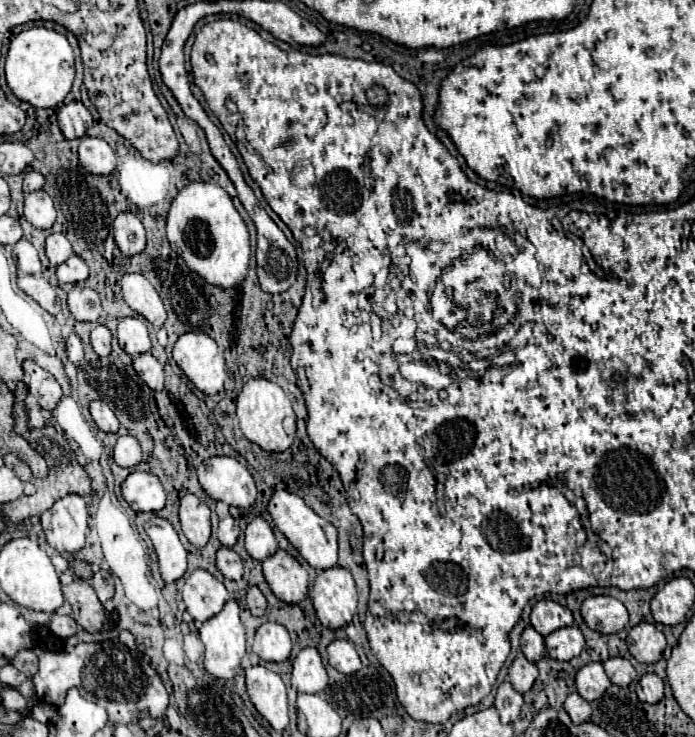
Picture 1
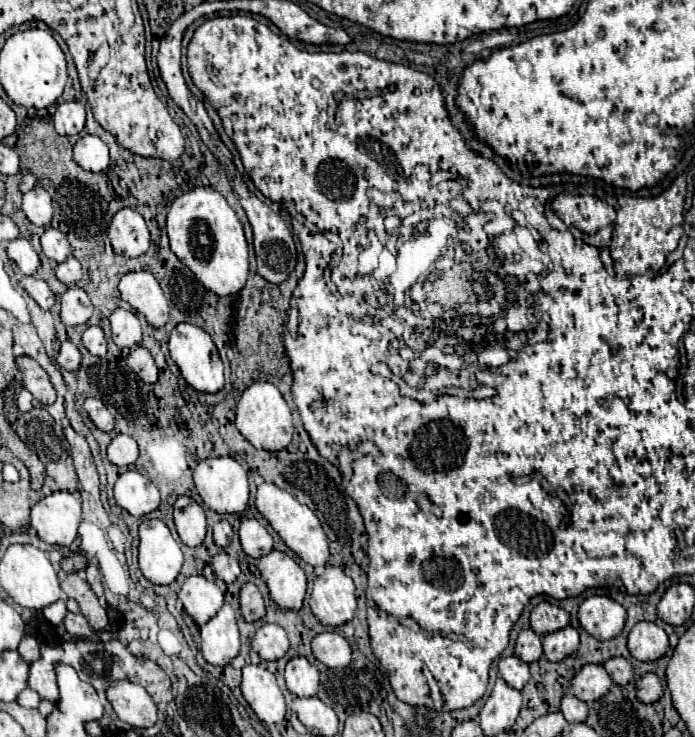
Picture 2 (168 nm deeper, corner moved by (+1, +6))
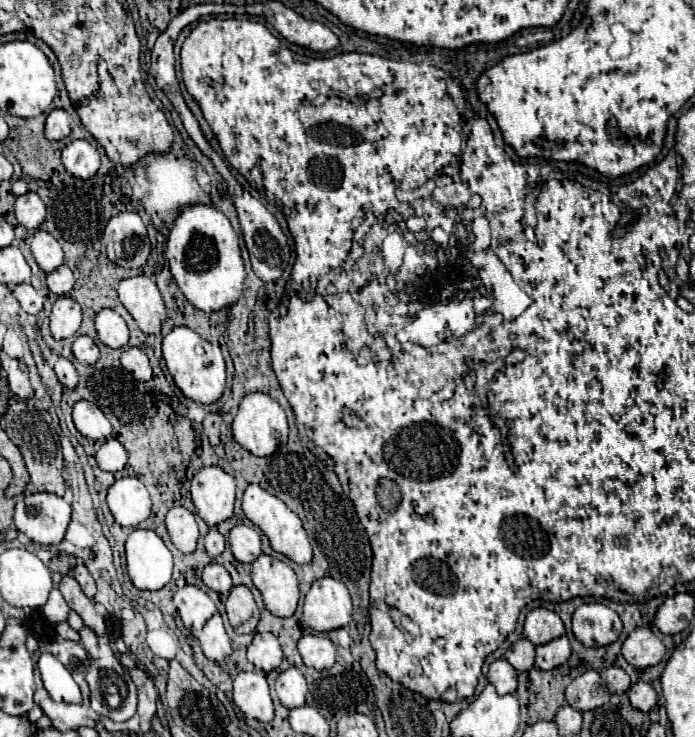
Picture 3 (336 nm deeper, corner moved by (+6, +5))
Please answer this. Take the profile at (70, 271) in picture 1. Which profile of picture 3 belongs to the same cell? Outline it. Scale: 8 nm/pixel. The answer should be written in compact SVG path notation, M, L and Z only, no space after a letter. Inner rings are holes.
M64 264L60 266L58 270L50 272L46 276L46 284L48 284L48 290L58 294L58 296L64 296L64 294L70 294L70 290L74 288L74 276L72 276L72 270Z

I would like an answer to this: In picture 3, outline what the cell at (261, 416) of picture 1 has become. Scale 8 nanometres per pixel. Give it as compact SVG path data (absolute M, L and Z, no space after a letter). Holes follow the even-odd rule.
M256 392L242 398L238 414L232 422L232 432L234 440L254 456L272 456L272 452L276 452L276 448L288 440L288 420L276 400L272 400L268 394Z

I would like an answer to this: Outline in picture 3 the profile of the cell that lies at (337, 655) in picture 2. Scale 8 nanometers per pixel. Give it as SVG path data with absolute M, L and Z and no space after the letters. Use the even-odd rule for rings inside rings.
M306 634L298 640L298 652L306 666L324 670L336 662L336 648L328 636Z

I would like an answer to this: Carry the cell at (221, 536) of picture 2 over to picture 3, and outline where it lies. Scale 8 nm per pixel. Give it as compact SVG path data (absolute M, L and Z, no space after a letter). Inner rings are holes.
M210 528L204 538L204 548L210 558L218 558L224 552L224 536L218 532L218 528Z

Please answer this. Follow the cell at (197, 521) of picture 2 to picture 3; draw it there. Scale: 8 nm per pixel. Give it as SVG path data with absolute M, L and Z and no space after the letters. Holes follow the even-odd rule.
M178 506L172 508L166 514L166 528L170 534L172 544L180 550L180 552L194 552L196 550L196 540L198 540L198 526L194 520L194 514L188 512L186 508Z

